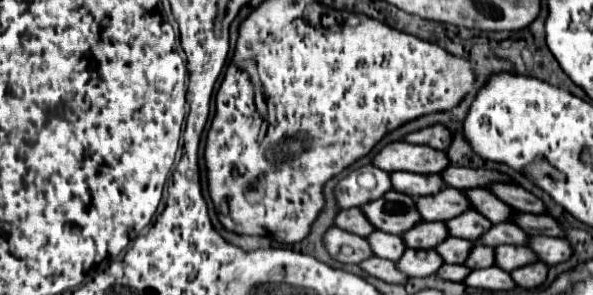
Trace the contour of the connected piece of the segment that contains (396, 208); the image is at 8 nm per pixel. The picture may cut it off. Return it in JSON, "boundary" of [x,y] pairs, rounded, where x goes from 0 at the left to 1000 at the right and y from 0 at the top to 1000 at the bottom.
{"boundary":[[[654,647],[631,688],[617,688],[607,708],[634,776],[668,797],[688,783],[691,769],[712,749],[702,715],[698,668],[671,647]]]}

